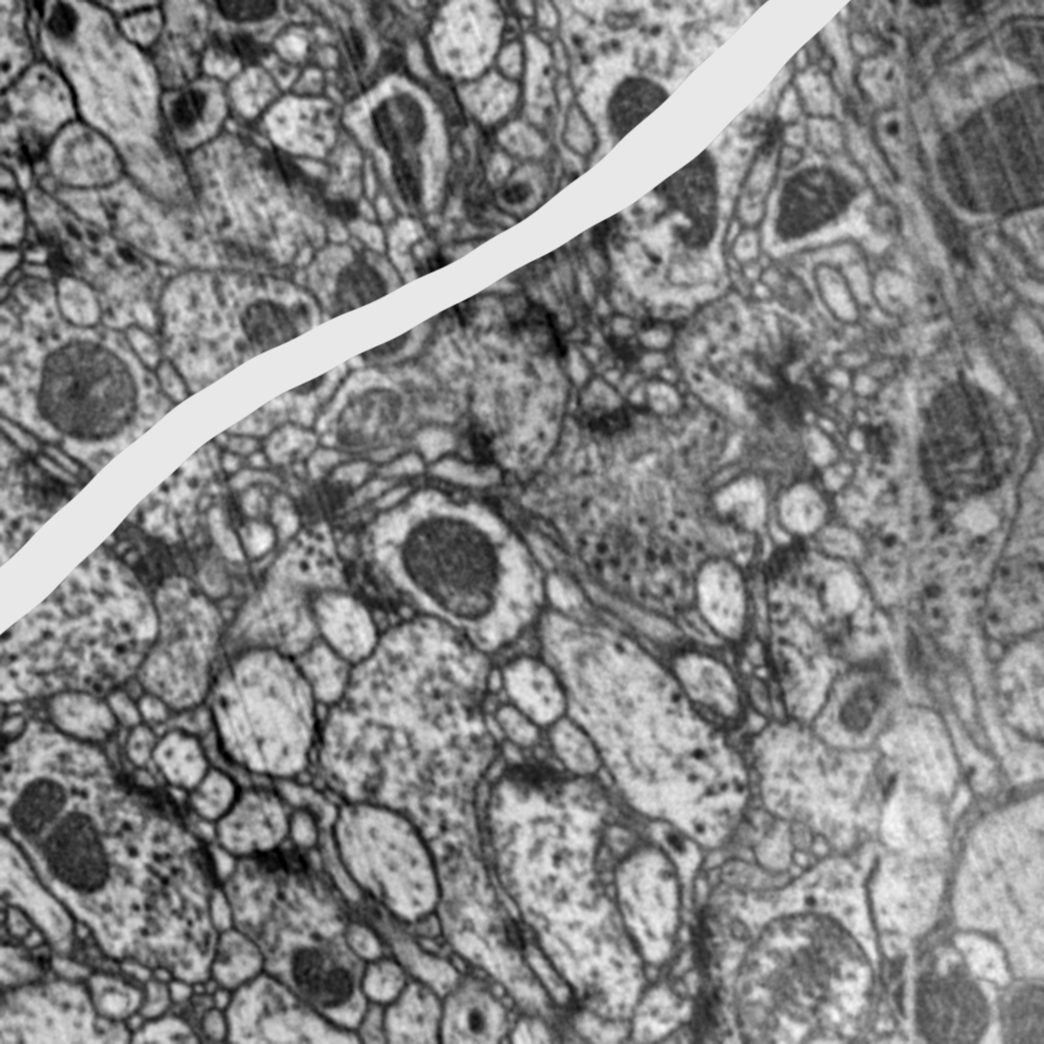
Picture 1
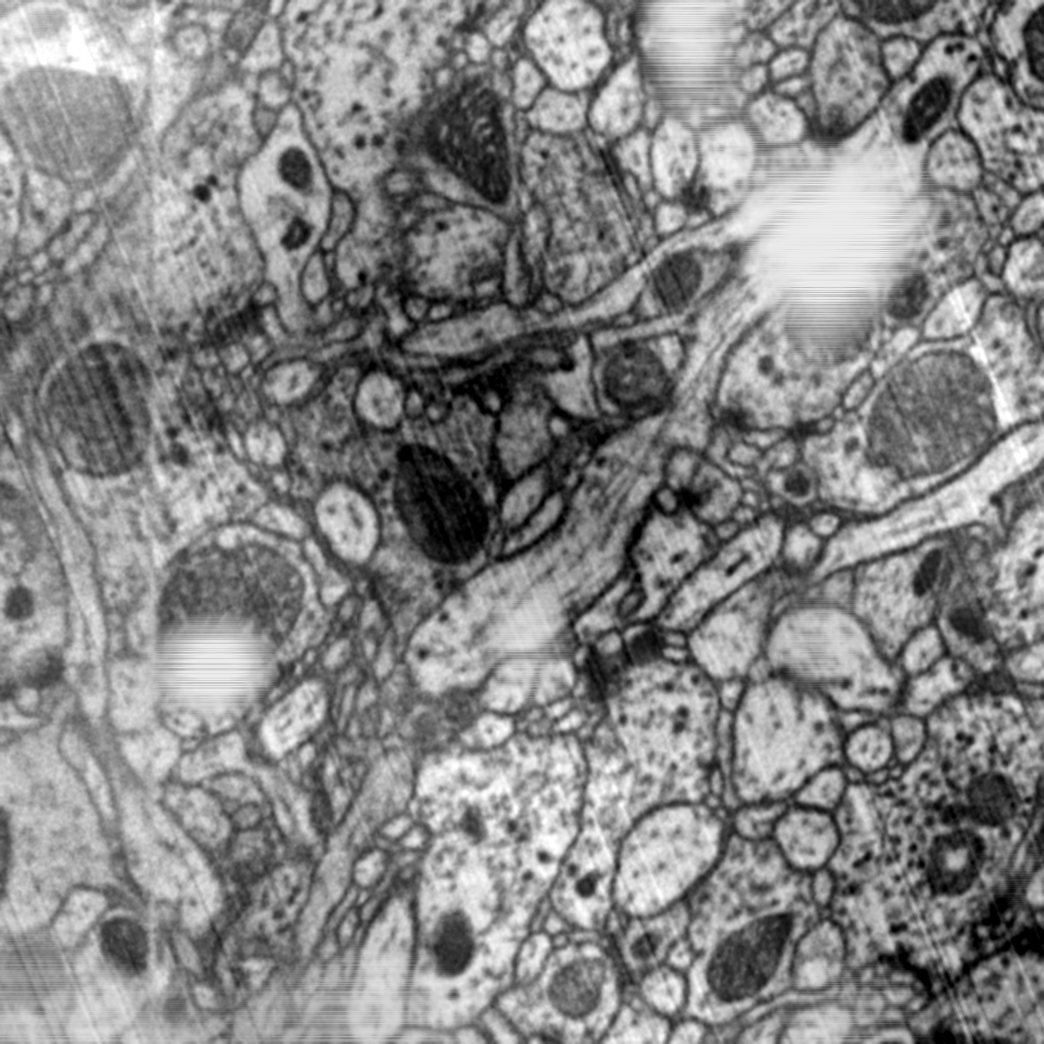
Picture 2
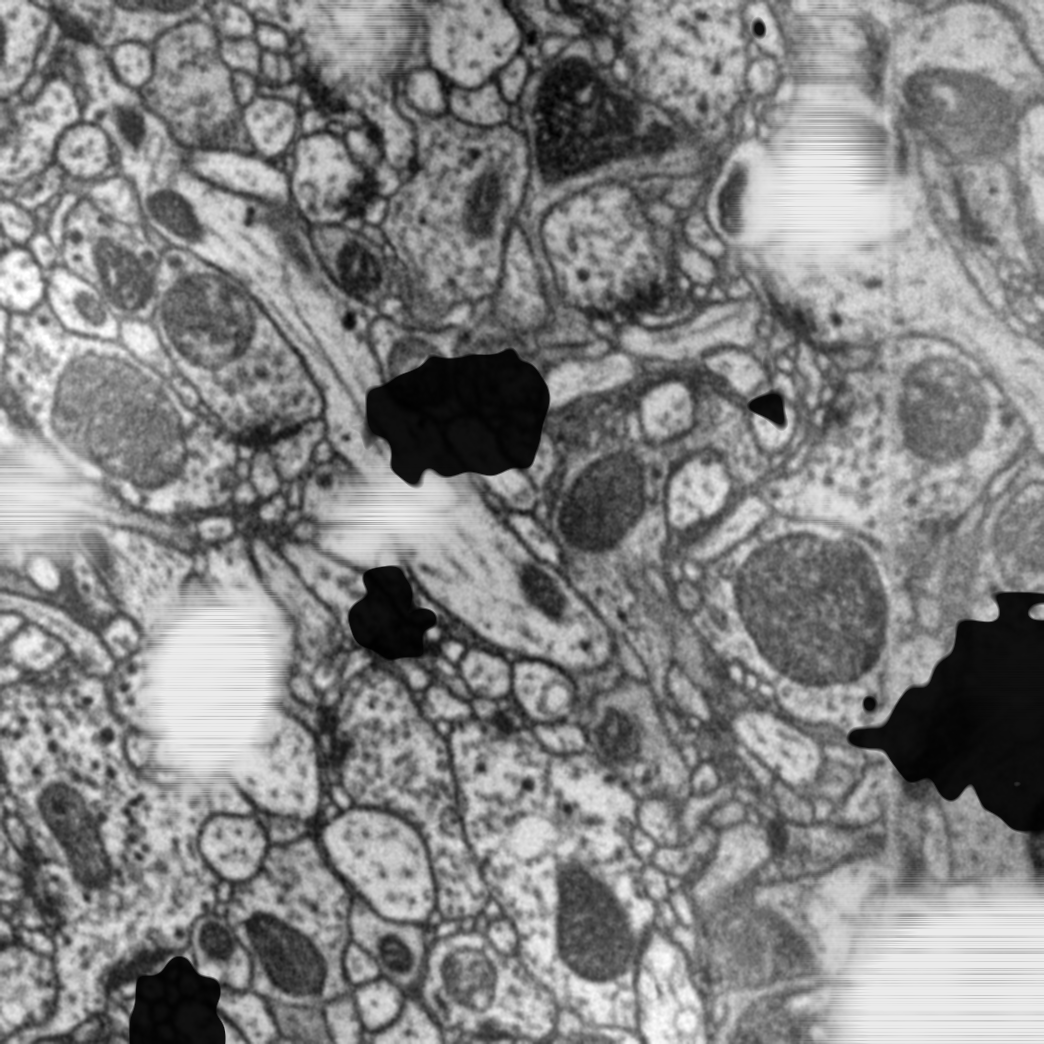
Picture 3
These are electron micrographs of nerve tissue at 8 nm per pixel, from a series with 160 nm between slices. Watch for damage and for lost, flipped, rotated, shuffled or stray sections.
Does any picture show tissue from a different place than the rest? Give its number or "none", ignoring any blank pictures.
none

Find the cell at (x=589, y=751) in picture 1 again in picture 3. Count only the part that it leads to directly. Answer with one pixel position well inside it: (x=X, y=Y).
(x=563, y=739)

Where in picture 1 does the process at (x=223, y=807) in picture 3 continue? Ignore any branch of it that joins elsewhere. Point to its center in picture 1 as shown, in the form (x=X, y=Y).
(x=214, y=797)

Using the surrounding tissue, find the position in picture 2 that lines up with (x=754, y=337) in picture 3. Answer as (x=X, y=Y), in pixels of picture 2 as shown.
(x=289, y=337)

